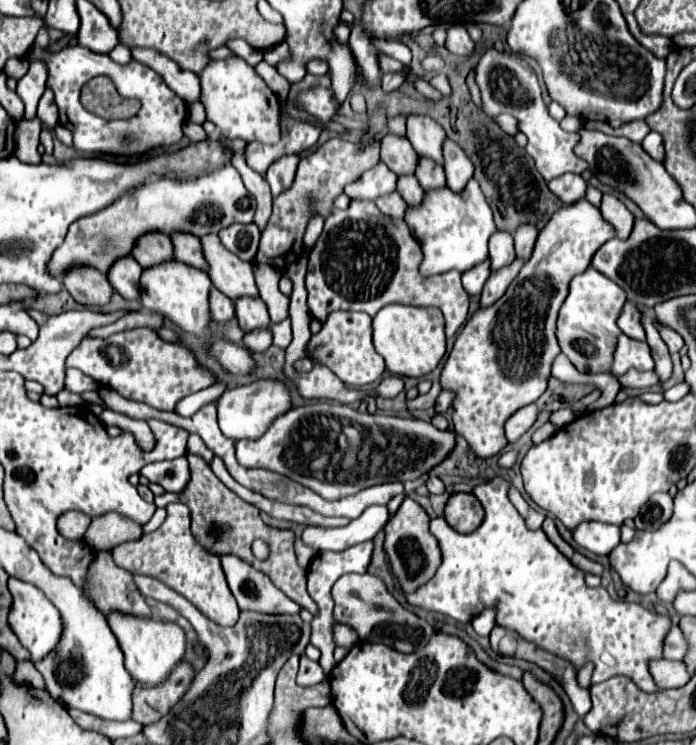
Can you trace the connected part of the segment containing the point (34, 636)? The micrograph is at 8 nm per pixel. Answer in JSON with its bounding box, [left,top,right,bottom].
[9,577,63,663]

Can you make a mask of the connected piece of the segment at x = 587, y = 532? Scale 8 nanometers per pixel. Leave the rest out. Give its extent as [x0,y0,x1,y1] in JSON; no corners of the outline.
[573,521,621,555]

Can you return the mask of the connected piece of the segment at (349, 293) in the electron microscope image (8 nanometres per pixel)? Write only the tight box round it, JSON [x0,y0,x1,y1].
[305,199,469,339]

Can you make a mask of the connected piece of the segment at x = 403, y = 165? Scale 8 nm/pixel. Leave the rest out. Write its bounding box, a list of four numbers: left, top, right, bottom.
[381,135,419,175]

